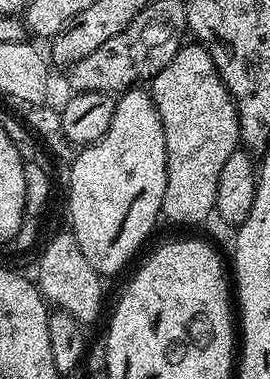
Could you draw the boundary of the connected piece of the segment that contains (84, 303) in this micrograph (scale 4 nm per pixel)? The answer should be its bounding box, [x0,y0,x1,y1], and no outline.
[35,233,103,324]

